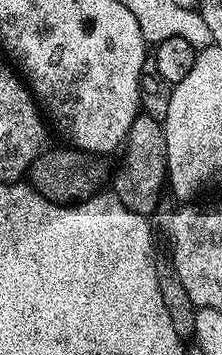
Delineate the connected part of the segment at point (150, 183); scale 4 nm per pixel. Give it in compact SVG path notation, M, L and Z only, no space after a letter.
M143 113L134 117L134 125L130 125L130 133L123 144L124 160L120 168L115 168L110 179L111 190L116 201L124 206L125 211L137 211L141 217L151 216L156 206L162 202L168 181L168 154L166 153L166 137L164 124L159 119Z

